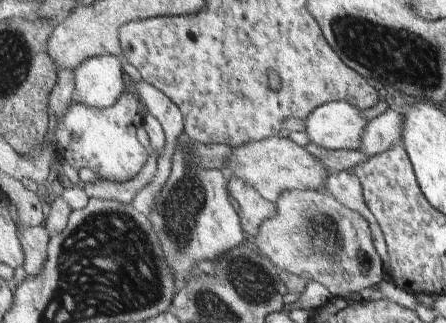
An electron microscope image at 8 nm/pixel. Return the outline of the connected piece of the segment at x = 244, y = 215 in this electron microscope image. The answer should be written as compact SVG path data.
M230 177L229 193L240 215L247 236L257 236L266 220L276 217L277 205L265 199L253 186L245 185L240 178Z

